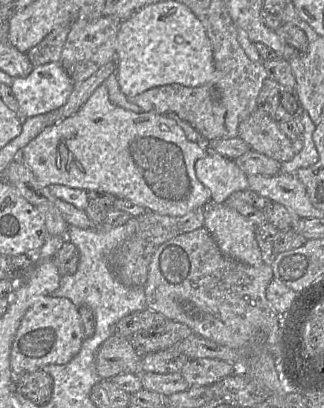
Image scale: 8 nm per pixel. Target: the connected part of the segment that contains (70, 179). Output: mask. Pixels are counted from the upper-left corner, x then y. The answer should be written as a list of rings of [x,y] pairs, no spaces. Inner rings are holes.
[[[103,83],[73,115],[46,127],[20,152],[17,159],[28,166],[43,185],[65,185],[87,192],[109,193],[142,206],[146,212],[184,216],[211,201],[210,191],[198,180],[195,162],[207,155],[205,143],[188,140],[177,122],[156,112],[134,112],[114,105]]]

